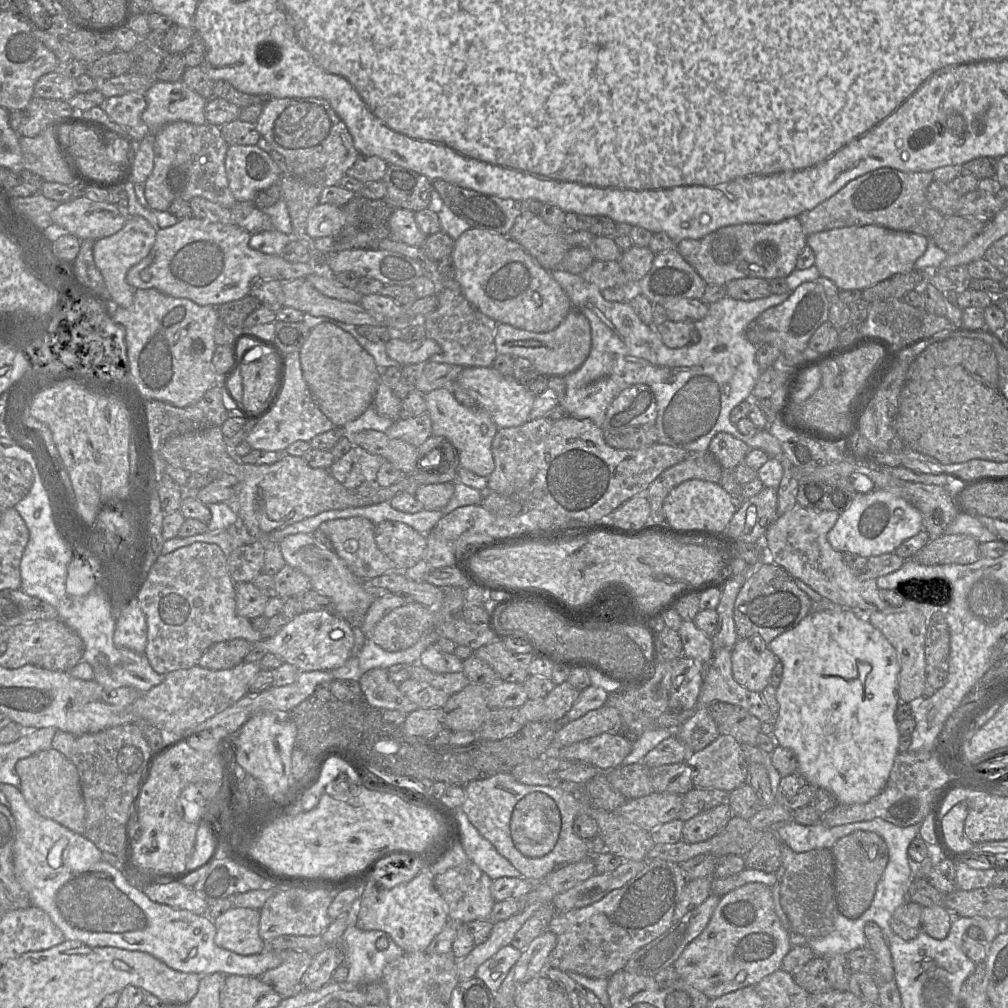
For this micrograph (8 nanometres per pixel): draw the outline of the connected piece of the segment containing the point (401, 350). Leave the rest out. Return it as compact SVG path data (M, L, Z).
M393 335L386 343L387 355L402 366L408 364L424 364L431 357L442 352L441 346L431 338L425 337L407 342Z

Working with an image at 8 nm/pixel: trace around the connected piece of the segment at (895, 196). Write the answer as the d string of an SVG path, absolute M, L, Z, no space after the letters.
M880 167L850 180L832 196L797 217L807 236L840 227L878 225L932 239L945 219L945 216L930 205L926 197L927 188L933 180L932 171L905 172Z

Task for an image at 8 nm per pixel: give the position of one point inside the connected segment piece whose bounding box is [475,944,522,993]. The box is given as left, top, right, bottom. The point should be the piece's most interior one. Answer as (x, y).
(492, 972)

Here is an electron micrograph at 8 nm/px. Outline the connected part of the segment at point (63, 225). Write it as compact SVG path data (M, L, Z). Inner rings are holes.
M86 197L61 203L50 217L55 225L79 240L95 241L117 233L128 219L127 209Z

